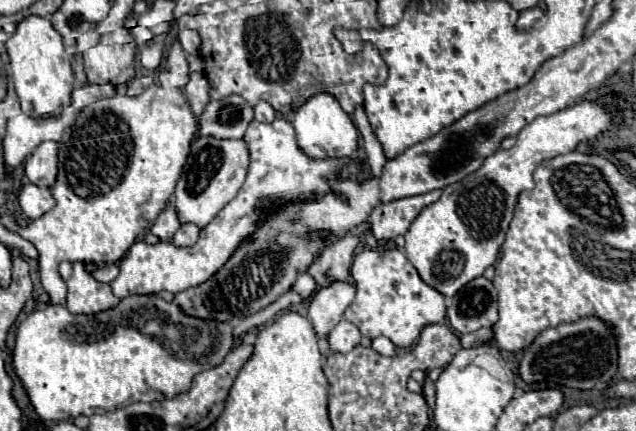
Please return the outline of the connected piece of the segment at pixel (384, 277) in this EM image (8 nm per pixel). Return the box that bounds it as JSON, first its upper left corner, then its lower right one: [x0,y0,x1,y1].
[345,247,447,349]

